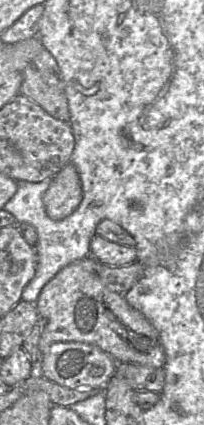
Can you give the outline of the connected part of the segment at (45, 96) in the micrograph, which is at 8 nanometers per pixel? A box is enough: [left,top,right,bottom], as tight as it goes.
[20,65,70,123]

